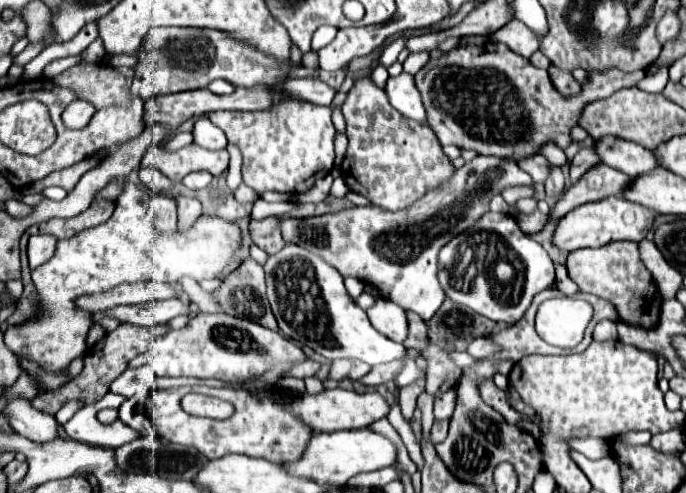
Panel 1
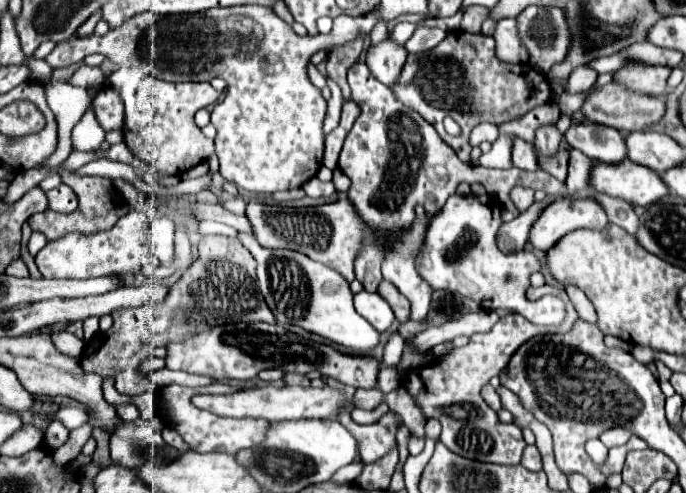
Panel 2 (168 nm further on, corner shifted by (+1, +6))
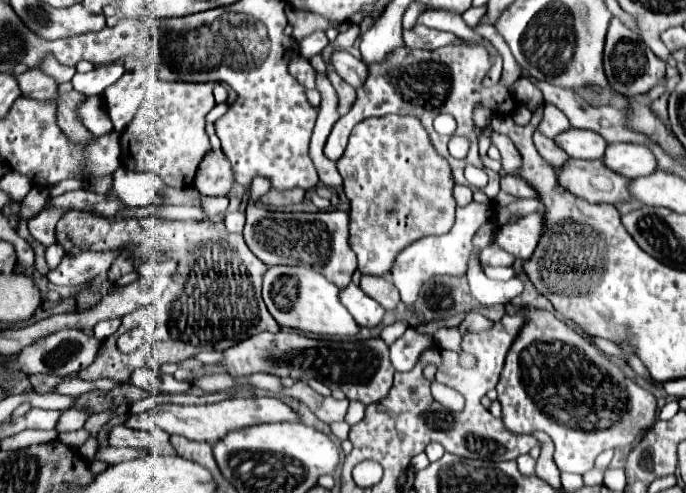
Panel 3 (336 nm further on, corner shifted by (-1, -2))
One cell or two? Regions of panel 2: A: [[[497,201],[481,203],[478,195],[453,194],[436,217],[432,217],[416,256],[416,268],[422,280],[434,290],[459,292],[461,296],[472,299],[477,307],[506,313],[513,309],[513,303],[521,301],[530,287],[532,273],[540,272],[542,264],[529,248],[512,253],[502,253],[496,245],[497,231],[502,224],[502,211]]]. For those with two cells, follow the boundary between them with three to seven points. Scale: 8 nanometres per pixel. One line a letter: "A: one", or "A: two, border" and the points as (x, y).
A: one

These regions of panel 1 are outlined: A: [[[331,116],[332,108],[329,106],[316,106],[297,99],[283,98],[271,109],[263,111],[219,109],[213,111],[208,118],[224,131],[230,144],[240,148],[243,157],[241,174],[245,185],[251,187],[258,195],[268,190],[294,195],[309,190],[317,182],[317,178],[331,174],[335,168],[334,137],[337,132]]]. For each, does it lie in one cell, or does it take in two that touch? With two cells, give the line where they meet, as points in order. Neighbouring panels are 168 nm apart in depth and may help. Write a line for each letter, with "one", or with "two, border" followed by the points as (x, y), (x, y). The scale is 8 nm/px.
A: one

